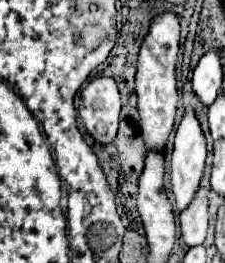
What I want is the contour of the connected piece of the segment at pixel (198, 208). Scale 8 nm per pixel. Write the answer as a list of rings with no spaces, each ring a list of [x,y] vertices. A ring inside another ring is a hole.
[[[199,191],[193,199],[193,203],[179,215],[179,227],[181,227],[181,239],[187,247],[197,247],[205,243],[207,237],[207,197],[205,191]]]

